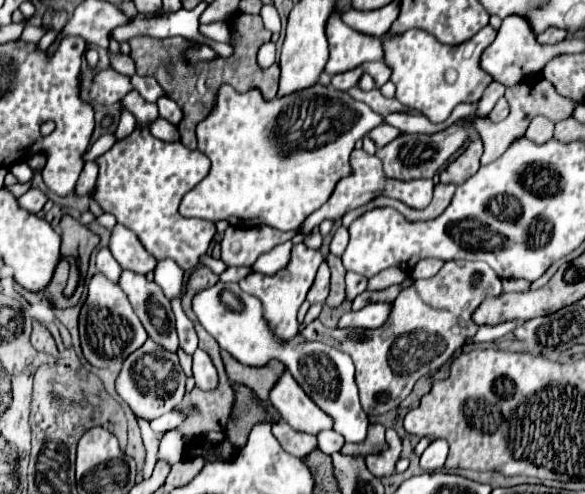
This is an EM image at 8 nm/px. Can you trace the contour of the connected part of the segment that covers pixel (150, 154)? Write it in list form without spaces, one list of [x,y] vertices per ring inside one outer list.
[[[130,91],[122,107],[130,109],[136,115],[136,129],[114,143],[110,151],[100,155],[96,161],[100,165],[100,175],[96,183],[94,199],[100,207],[116,217],[118,223],[136,233],[142,245],[156,259],[174,259],[182,269],[192,271],[198,265],[200,255],[206,253],[216,227],[212,221],[202,219],[186,219],[178,213],[178,203],[184,193],[188,193],[196,183],[206,177],[210,171],[210,163],[206,155],[200,151],[186,149],[180,141],[168,143],[150,135],[148,125],[158,117],[156,103],[148,103],[138,95],[138,91]]]

